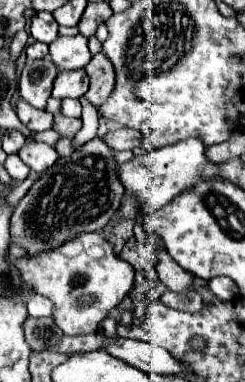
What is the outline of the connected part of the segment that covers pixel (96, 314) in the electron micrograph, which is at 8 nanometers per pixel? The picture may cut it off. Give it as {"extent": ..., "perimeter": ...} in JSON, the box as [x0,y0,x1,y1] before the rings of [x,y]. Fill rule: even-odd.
{"extent":[17,233,133,335],"perimeter":[[[81,233],[81,237],[73,237],[67,245],[49,253],[17,261],[17,267],[21,269],[25,283],[31,285],[35,293],[49,297],[55,303],[53,319],[65,335],[95,333],[99,329],[99,321],[105,319],[133,287],[133,267],[113,253],[109,241],[101,233]],[[87,293],[95,295],[97,303],[91,307],[77,307],[75,299]]]}

